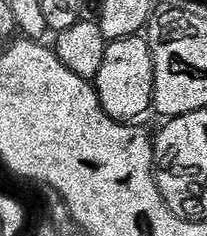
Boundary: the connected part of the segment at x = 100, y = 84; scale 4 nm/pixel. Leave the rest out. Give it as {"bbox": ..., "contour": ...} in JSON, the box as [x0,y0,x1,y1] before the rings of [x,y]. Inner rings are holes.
{"bbox":[94,35,154,125],"contour":[[[131,35],[125,39],[111,40],[106,49],[106,58],[102,60],[102,69],[98,69],[94,86],[102,109],[114,121],[132,125],[140,121],[147,111],[151,112],[154,97],[154,61],[147,38]]]}

